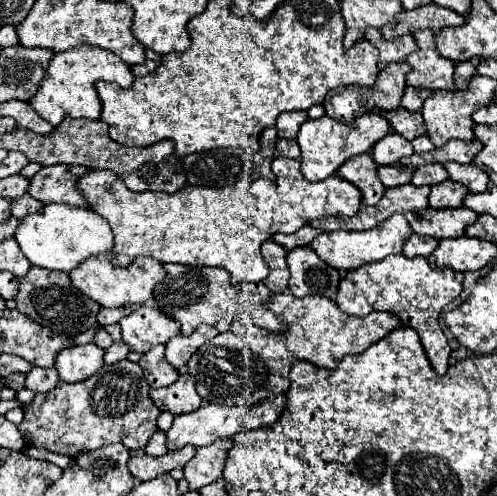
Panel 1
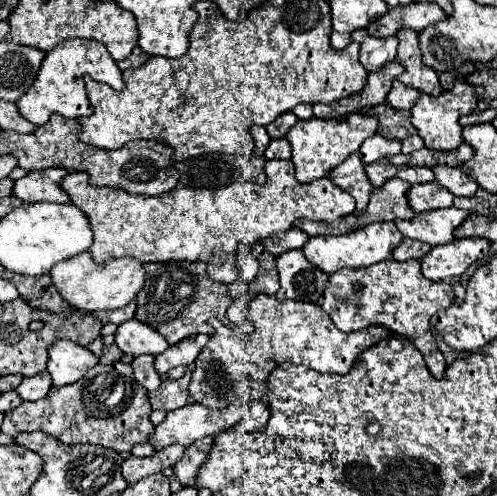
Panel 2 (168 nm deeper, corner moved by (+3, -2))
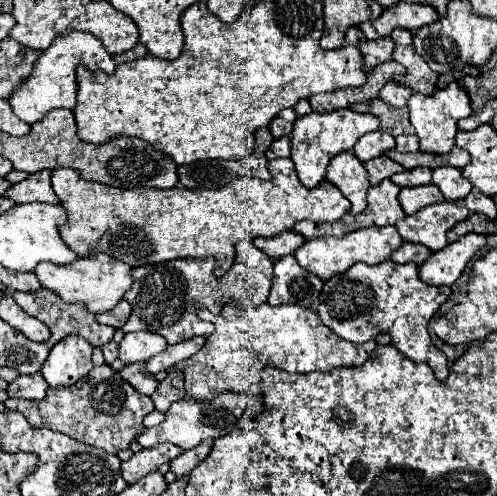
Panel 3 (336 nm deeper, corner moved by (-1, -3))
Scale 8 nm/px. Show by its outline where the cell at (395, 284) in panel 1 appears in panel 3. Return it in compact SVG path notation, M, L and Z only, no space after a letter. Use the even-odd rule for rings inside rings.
M391 260L377 266L353 264L343 276L335 276L325 282L317 312L323 324L353 344L367 342L377 334L387 332L397 350L415 362L429 364L435 376L445 380L449 374L447 356L431 342L427 324L449 294L451 288L435 288L425 284L419 278L417 264L395 264Z

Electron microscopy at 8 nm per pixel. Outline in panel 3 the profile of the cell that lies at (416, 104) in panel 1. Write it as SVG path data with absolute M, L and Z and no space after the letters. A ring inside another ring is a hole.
M387 82L387 84L381 88L379 98L381 98L383 102L395 106L395 108L405 108L407 102L409 102L409 98L411 98L411 94L413 94L411 88L401 86L401 84L397 84L397 82Z

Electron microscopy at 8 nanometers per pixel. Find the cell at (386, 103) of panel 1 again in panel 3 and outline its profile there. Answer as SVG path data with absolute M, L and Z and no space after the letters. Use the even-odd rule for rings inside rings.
M389 60L389 62L383 62L383 64L375 66L371 72L367 72L367 84L361 88L363 94L365 94L365 98L367 98L367 100L377 98L377 96L379 96L379 90L381 90L389 80L393 80L395 76L399 76L399 74L403 74L403 72L405 72L405 68L403 68L399 62L395 62L395 60Z

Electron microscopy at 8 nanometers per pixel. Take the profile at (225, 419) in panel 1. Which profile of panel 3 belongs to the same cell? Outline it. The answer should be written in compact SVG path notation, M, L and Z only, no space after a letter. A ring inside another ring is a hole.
M223 392L211 402L197 402L197 400L191 400L191 398L179 400L179 402L171 404L171 408L165 414L165 420L161 424L153 426L153 428L147 428L137 438L137 442L143 448L153 448L153 446L163 444L163 442L177 444L183 450L195 448L205 438L219 438L219 436L227 434L235 426L235 422L239 420L239 416L245 412L247 402L249 402L249 398L245 394L233 394L233 392Z

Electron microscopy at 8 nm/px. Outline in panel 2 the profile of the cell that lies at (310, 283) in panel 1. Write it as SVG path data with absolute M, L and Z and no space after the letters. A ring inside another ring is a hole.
M287 251L287 253L279 255L277 257L277 271L279 271L279 285L281 285L281 289L277 291L275 297L279 301L293 299L293 301L309 301L309 303L315 303L323 295L323 291L327 287L327 279L329 279L321 269L317 269L315 265L311 265L303 257L301 251Z

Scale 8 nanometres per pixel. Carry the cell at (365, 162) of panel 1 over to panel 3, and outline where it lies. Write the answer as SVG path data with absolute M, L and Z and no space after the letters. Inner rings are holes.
M341 152L335 156L335 160L331 160L327 168L327 180L335 184L351 202L351 214L357 216L367 208L367 190L371 184L367 170L353 152Z

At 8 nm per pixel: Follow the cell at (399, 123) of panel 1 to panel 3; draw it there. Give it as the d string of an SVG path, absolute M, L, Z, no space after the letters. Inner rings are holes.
M375 98L369 102L369 112L381 120L379 130L383 130L391 136L415 134L415 128L409 122L409 110L407 108L393 108L393 106L385 104L381 98Z

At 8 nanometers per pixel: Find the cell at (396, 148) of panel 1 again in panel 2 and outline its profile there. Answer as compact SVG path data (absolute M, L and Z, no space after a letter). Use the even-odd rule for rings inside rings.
M381 135L369 137L359 147L359 157L363 163L375 163L377 159L389 159L397 153L401 153L401 143L395 139L383 139Z

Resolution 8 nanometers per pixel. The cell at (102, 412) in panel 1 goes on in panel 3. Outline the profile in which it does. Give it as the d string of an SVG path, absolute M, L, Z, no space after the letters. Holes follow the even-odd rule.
M109 364L95 366L83 380L79 380L69 388L49 388L47 396L39 402L9 398L5 406L9 410L21 412L27 418L27 422L35 428L49 428L55 432L63 432L83 444L103 448L109 454L127 450L129 444L137 440L137 436L143 432L139 420L145 414L153 412L151 398L139 394Z

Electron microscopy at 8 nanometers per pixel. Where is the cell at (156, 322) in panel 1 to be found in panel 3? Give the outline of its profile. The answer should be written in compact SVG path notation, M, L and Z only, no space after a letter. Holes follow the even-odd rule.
M129 332L119 344L119 358L125 364L145 362L151 356L163 352L167 348L167 340L153 332Z

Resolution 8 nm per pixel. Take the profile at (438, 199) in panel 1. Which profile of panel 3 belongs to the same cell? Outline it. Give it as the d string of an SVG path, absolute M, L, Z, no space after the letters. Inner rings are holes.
M427 184L427 186L415 186L415 188L401 188L399 194L399 202L403 206L403 210L407 214L415 214L417 210L429 206L429 204L437 204L443 202L443 194L439 192L439 188L435 188L435 184Z

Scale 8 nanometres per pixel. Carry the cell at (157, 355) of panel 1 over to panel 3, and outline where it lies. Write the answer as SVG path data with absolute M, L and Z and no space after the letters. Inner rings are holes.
M137 362L137 364L127 364L123 370L121 370L121 376L125 380L129 380L129 384L133 388L137 388L137 392L143 392L147 396L151 396L157 388L157 378L153 374L149 374L145 370L145 362Z

